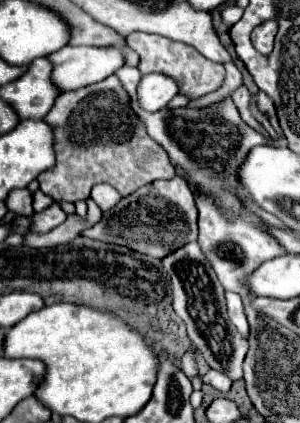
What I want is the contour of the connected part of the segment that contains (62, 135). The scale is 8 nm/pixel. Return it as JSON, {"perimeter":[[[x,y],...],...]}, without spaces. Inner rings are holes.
{"perimeter":[[[116,76],[56,98],[44,118],[52,124],[56,152],[56,166],[38,176],[44,194],[56,202],[78,202],[88,200],[94,184],[106,182],[122,196],[128,196],[158,178],[172,178],[176,174],[168,154],[146,134],[128,102],[128,94]]]}

